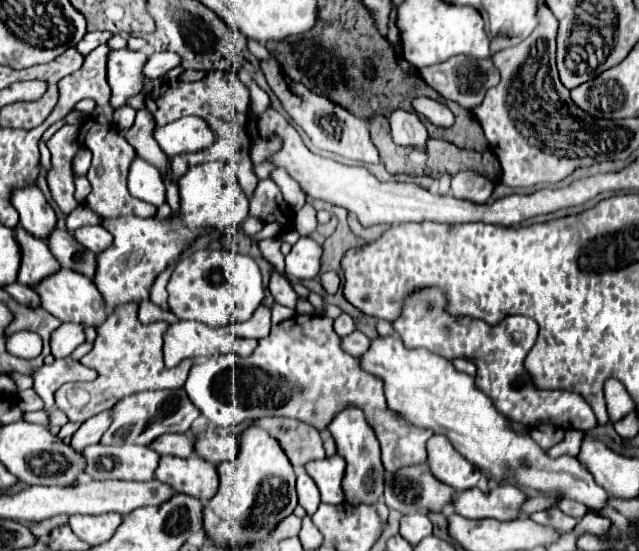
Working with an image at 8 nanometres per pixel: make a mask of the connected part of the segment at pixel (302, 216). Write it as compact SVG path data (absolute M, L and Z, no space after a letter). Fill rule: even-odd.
M306 203L295 213L293 225L301 236L311 234L317 227L316 210Z

